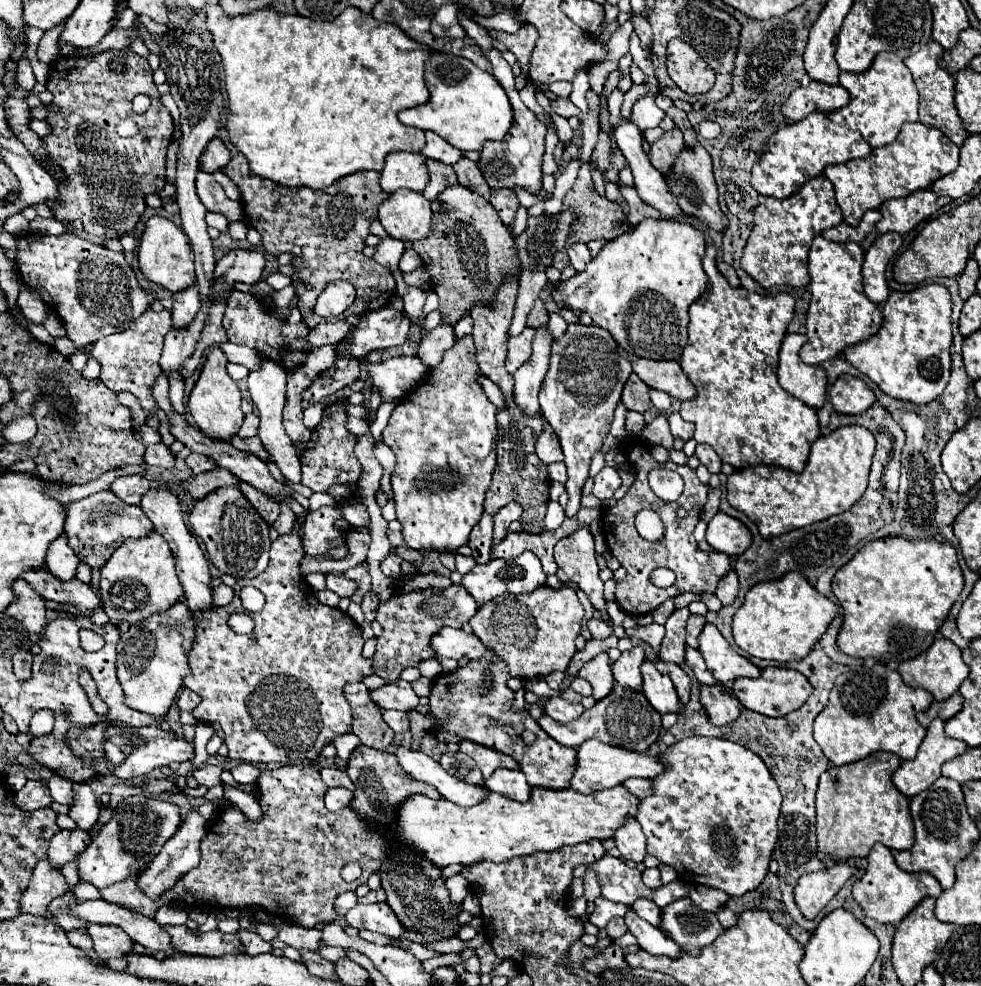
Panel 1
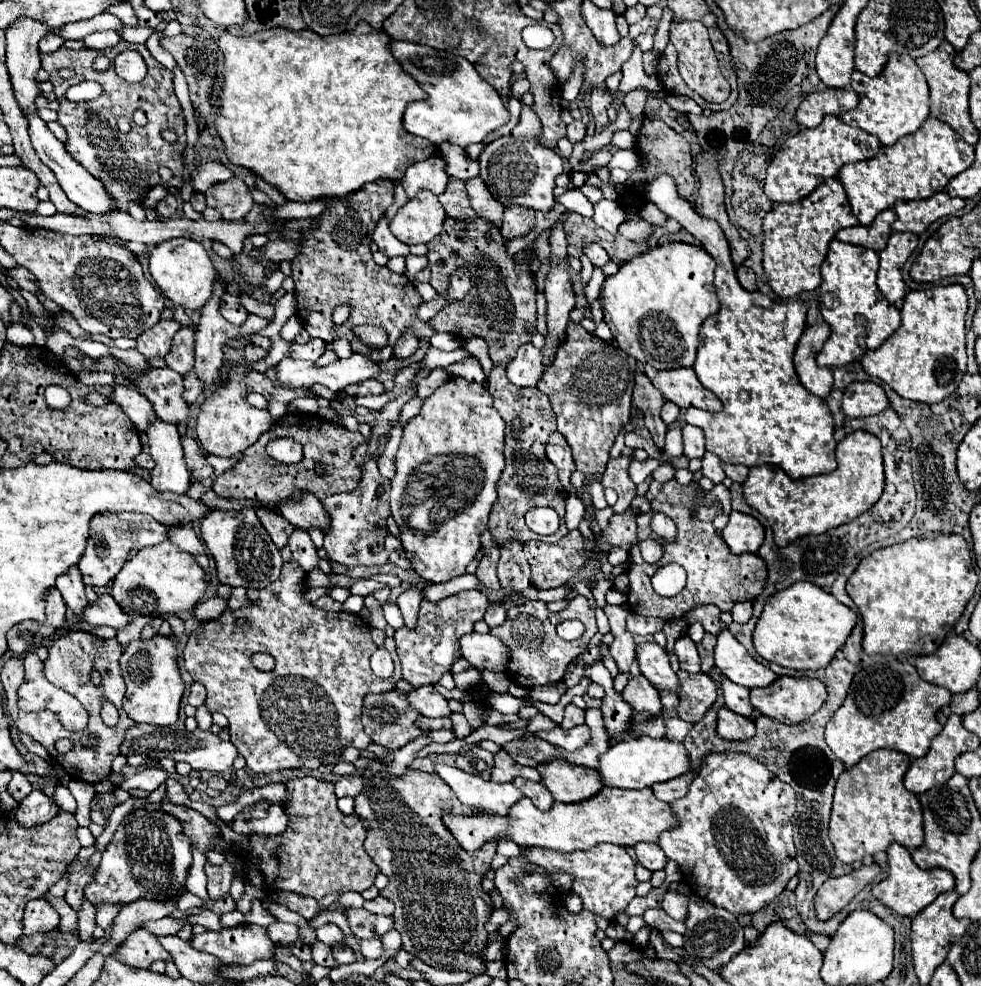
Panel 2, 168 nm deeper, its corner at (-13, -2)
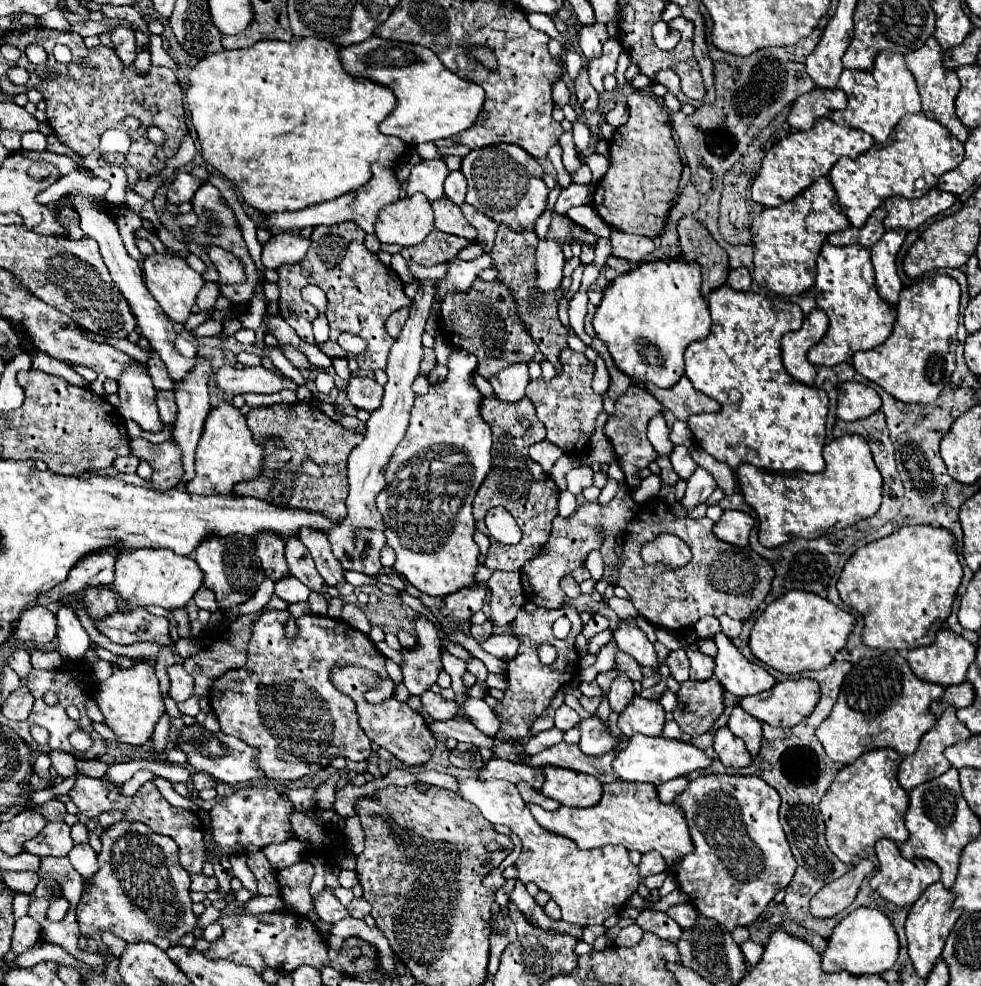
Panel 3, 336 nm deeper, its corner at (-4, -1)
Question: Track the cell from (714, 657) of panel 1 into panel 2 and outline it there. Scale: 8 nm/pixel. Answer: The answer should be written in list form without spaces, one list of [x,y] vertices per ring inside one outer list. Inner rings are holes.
[[[723,629],[717,635],[717,645],[715,645],[715,665],[721,669],[723,675],[727,675],[733,683],[743,685],[747,689],[753,687],[767,687],[777,679],[777,675],[755,661],[747,649],[727,631]]]

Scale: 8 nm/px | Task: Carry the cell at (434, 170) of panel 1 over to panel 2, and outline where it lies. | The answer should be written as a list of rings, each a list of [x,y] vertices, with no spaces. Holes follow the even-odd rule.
[[[449,177],[449,185],[447,185],[445,193],[439,195],[439,201],[441,201],[441,205],[449,217],[461,219],[461,221],[473,221],[475,219],[475,213],[469,205],[469,195],[465,193],[463,181]]]

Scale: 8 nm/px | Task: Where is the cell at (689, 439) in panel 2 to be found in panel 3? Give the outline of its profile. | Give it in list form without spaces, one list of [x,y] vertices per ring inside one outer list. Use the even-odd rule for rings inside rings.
[[[676,446],[672,456],[670,456],[670,462],[672,462],[672,468],[674,472],[678,474],[678,478],[686,480],[688,476],[692,476],[692,472],[698,468],[698,464],[692,460],[690,452],[686,446]]]

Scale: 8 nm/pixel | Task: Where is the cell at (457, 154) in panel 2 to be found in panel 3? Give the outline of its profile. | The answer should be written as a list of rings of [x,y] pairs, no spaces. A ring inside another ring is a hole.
[[[460,170],[456,172],[450,172],[446,182],[444,182],[444,196],[448,200],[452,200],[454,204],[462,206],[464,204],[464,196],[466,196],[466,180],[462,176]]]

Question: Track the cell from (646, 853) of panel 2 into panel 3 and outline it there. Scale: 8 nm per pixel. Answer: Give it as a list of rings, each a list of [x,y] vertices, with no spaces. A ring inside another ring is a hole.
[[[646,852],[642,854],[642,862],[640,862],[640,876],[654,876],[666,870],[666,862],[658,852]]]

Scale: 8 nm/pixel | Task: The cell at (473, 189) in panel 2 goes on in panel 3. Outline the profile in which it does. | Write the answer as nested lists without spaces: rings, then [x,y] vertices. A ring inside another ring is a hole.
[[[462,204],[462,214],[478,230],[478,238],[476,238],[478,244],[484,248],[486,254],[490,254],[492,246],[494,246],[498,224],[494,220],[490,220],[488,216],[484,216],[482,212],[478,212],[476,208],[472,208],[470,204]]]

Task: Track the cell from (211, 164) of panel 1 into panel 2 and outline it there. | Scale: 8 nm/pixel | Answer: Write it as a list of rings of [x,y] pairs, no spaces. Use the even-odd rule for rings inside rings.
[[[207,161],[197,165],[191,171],[191,181],[193,181],[193,189],[205,193],[213,183],[219,181],[227,181],[233,177],[233,171],[229,167],[225,167],[221,161]]]

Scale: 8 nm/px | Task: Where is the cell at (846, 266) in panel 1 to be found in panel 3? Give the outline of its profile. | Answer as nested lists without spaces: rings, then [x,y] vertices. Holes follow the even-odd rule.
[[[826,242],[818,256],[814,292],[818,308],[822,308],[830,318],[828,332],[808,352],[808,360],[814,366],[842,364],[850,360],[854,352],[872,350],[880,342],[886,342],[890,336],[896,320],[896,310],[878,296],[870,252],[864,246],[832,246]]]

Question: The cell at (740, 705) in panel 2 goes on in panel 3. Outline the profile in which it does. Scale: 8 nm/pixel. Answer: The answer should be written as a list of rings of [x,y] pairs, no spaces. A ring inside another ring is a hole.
[[[736,706],[730,716],[728,728],[732,730],[734,736],[740,736],[744,740],[750,756],[756,758],[760,750],[760,742],[762,742],[762,724],[750,714],[746,714],[740,706]]]

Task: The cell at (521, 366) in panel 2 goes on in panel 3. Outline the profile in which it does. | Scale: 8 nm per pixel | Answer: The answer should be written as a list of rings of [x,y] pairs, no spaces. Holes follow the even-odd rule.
[[[512,364],[490,380],[496,396],[508,404],[524,398],[524,388],[528,386],[528,382],[530,380],[526,364]]]

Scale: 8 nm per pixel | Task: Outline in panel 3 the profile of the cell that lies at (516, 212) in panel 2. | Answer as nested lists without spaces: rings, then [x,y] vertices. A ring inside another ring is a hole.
[[[500,226],[498,234],[496,234],[496,244],[492,250],[492,268],[498,270],[496,280],[504,282],[518,306],[518,316],[522,320],[522,324],[526,326],[528,334],[534,338],[534,342],[538,344],[540,352],[546,354],[546,358],[552,362],[552,366],[556,368],[556,374],[560,374],[560,360],[558,354],[564,346],[568,346],[568,330],[562,326],[562,322],[558,320],[558,312],[556,306],[562,298],[562,288],[558,288],[556,292],[552,292],[552,296],[542,296],[542,292],[536,288],[536,244],[538,244],[538,236],[534,232],[512,232],[508,226]]]

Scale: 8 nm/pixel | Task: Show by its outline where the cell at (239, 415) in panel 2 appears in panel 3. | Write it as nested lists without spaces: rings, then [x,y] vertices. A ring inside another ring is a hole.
[[[222,402],[218,408],[212,408],[202,438],[196,450],[196,476],[186,484],[186,490],[192,494],[212,496],[212,494],[232,494],[238,482],[254,480],[260,476],[264,462],[264,450],[254,442],[252,432],[246,426],[246,418],[228,402]]]

